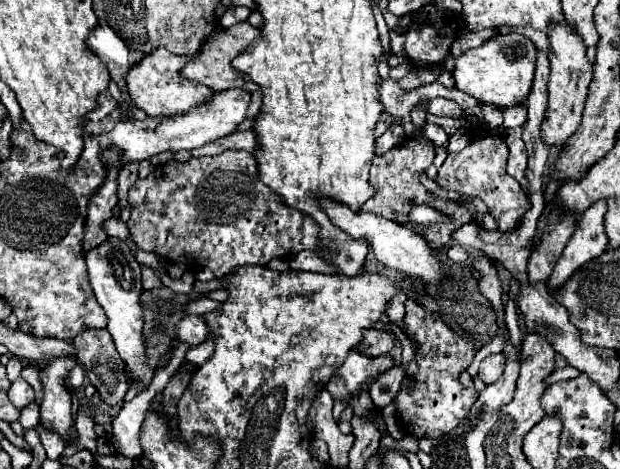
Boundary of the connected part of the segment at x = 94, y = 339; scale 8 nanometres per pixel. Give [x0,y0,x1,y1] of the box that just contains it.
[72,329,128,407]

